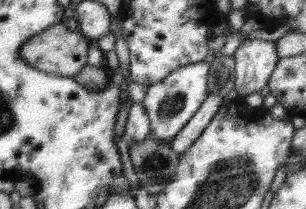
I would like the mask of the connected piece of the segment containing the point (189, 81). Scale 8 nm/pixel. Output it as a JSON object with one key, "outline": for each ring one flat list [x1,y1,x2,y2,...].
{"outline":[[201,61,197,64,188,64,176,68,160,83,148,86,147,93,142,101,150,120,151,136,159,142,169,143,196,114,208,98,207,76,209,76,209,62]]}

